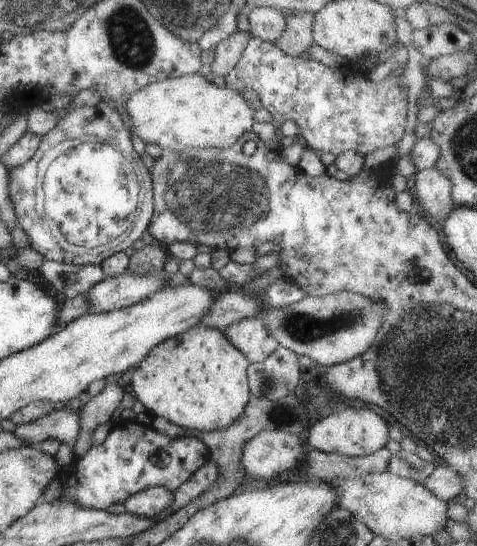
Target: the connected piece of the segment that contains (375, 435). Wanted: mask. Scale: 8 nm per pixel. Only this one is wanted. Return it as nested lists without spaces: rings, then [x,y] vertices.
[[[343,406],[339,411],[333,411],[322,419],[318,419],[303,439],[306,447],[317,451],[361,457],[383,448],[389,439],[387,431],[389,431],[388,423],[372,410]]]

